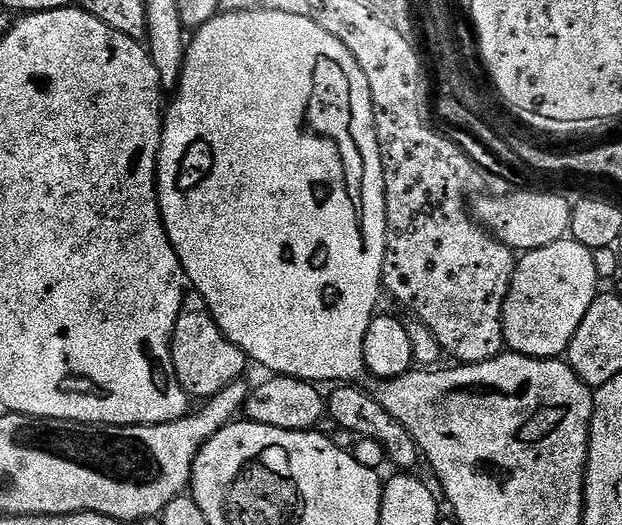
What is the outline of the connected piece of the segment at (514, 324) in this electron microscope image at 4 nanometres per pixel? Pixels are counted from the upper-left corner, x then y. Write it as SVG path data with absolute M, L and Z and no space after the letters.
M565 238L553 245L526 252L516 262L511 288L503 306L503 342L514 354L534 359L557 359L571 346L573 337L589 313L595 296L600 294L601 280L594 265L594 253L573 238Z

